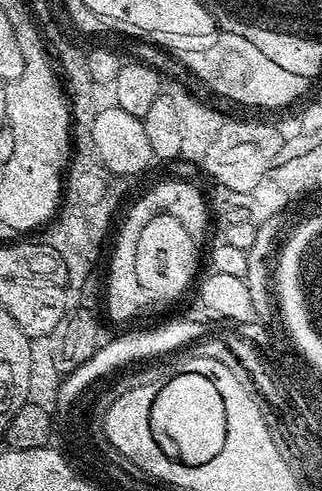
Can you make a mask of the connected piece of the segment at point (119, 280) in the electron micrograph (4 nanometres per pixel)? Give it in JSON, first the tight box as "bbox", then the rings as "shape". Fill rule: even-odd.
{"bbox":[108,179,208,323],"shape":[[[164,179],[156,183],[132,208],[124,220],[121,218],[120,232],[116,235],[116,244],[112,247],[112,256],[108,259],[108,315],[116,323],[132,319],[147,303],[149,296],[144,294],[138,281],[138,272],[134,270],[134,253],[138,249],[138,237],[146,224],[154,221],[156,215],[173,215],[186,225],[186,229],[198,241],[203,240],[204,230],[208,227],[208,203],[204,195],[192,183],[184,179]]]}

